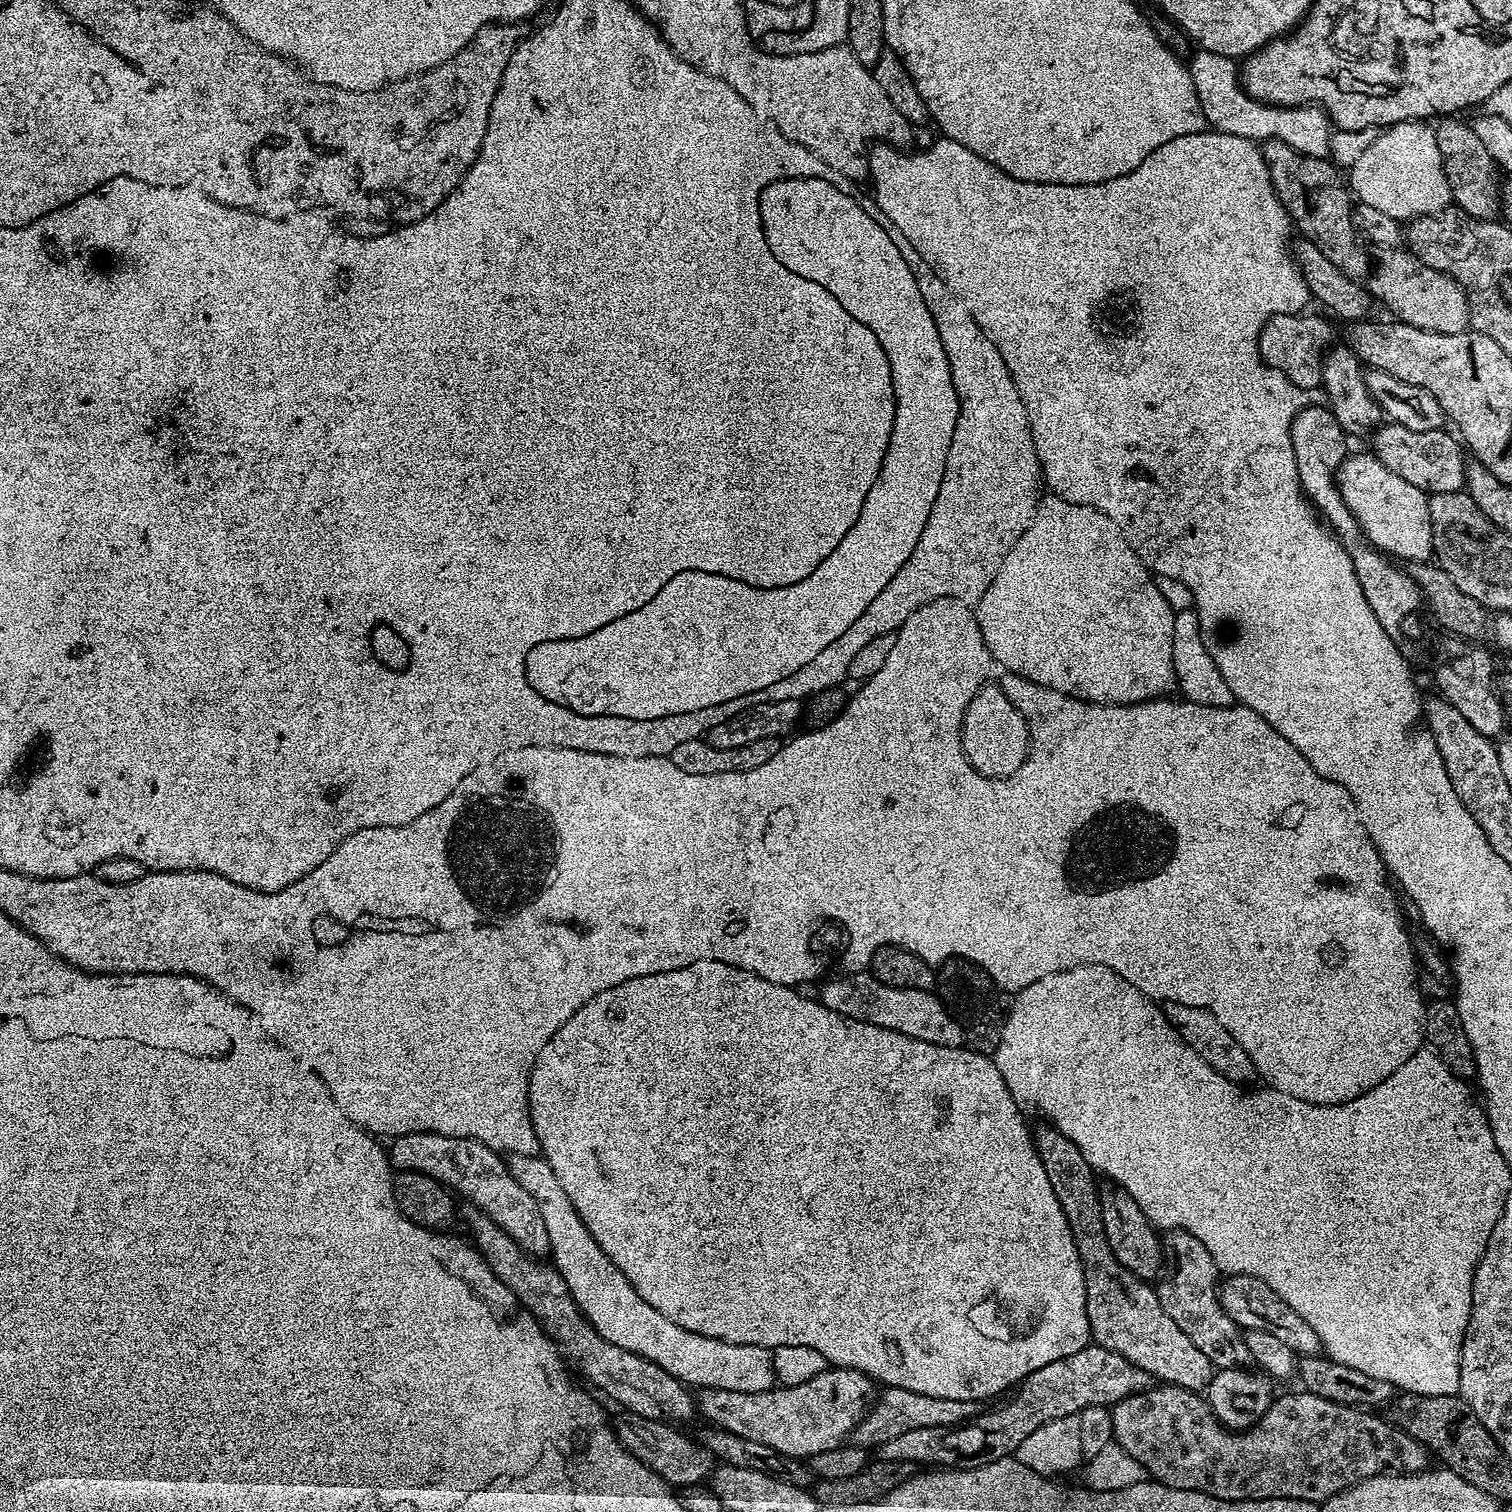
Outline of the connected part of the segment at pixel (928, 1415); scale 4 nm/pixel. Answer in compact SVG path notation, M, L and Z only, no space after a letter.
M888 1388L880 1396L880 1401L867 1409L866 1415L856 1425L855 1443L861 1446L879 1446L890 1438L898 1438L898 1434L906 1434L906 1430L922 1430L930 1426L953 1428L979 1416L982 1404L979 1400L955 1400L954 1398L930 1398L930 1394L914 1394L914 1390Z

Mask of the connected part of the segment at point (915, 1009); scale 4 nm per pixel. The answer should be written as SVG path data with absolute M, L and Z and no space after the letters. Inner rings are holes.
M834 978L820 992L819 999L832 1012L837 1012L853 1022L890 1029L912 1039L921 1039L924 1034L923 1028L929 1024L938 1024L940 1020L934 995L926 990L923 993L885 991L884 988L864 984L864 980L841 981ZM884 1020L888 1020L888 1024L884 1025Z

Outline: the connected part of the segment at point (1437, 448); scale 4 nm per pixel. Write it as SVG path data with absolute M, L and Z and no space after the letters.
M1384 422L1371 433L1372 445L1370 448L1386 466L1386 470L1394 470L1394 474L1398 474L1398 478L1406 478L1406 482L1410 482L1410 486L1418 486L1418 490L1429 494L1458 492L1466 484L1466 459L1464 460L1466 452L1461 441L1451 431L1449 432L1448 430L1406 430L1406 426L1401 424Z

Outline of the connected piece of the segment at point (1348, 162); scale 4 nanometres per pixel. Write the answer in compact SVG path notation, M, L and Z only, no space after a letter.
M1407 120L1397 124L1389 124L1379 134L1375 128L1366 130L1342 130L1336 128L1330 138L1328 156L1333 164L1341 170L1352 168L1346 180L1350 192L1360 204L1374 206L1382 210L1382 214L1390 214L1390 218L1401 222L1411 222L1417 216L1428 216L1431 212L1442 212L1452 204L1452 191L1446 178L1446 170L1442 166L1442 154L1438 150L1436 129L1431 123L1423 120Z

